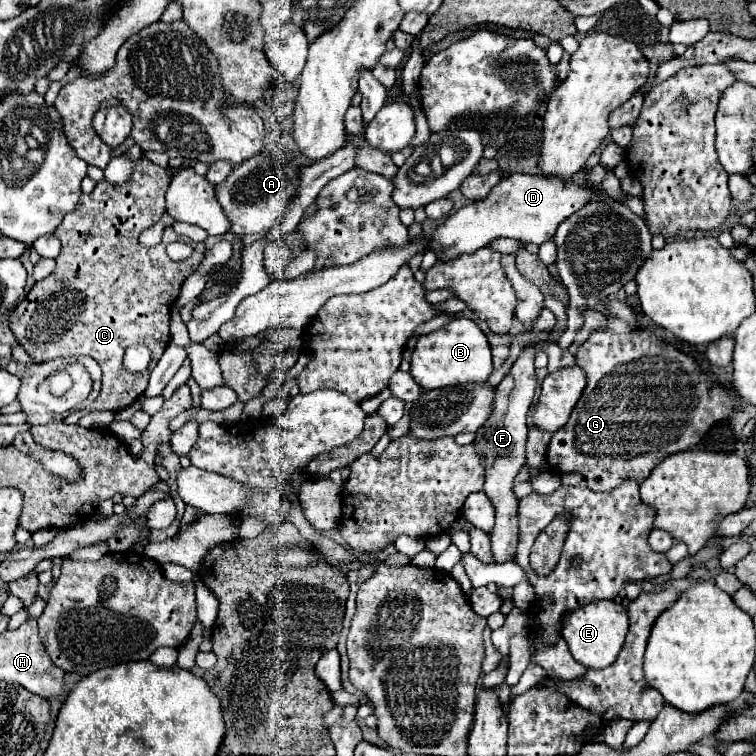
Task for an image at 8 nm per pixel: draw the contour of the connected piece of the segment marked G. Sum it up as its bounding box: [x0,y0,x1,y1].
[546,330,738,492]

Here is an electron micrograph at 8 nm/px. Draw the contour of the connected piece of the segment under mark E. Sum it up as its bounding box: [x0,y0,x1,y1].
[562,600,628,670]

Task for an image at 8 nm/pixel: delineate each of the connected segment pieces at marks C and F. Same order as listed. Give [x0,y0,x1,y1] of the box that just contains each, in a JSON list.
[[8,154,206,424],[474,348,536,564]]

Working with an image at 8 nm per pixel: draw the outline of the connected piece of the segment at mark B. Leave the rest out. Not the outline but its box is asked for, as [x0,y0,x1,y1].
[410,318,492,390]

